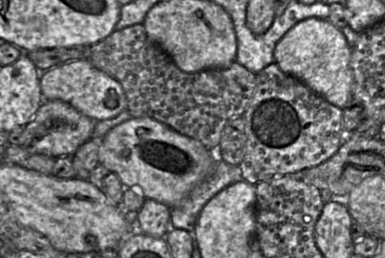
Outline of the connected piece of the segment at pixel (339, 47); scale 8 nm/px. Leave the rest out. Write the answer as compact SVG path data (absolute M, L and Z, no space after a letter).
M311 17L298 22L282 37L275 46L274 59L282 72L298 79L332 105L345 109L353 101L351 50L340 29L329 20Z

